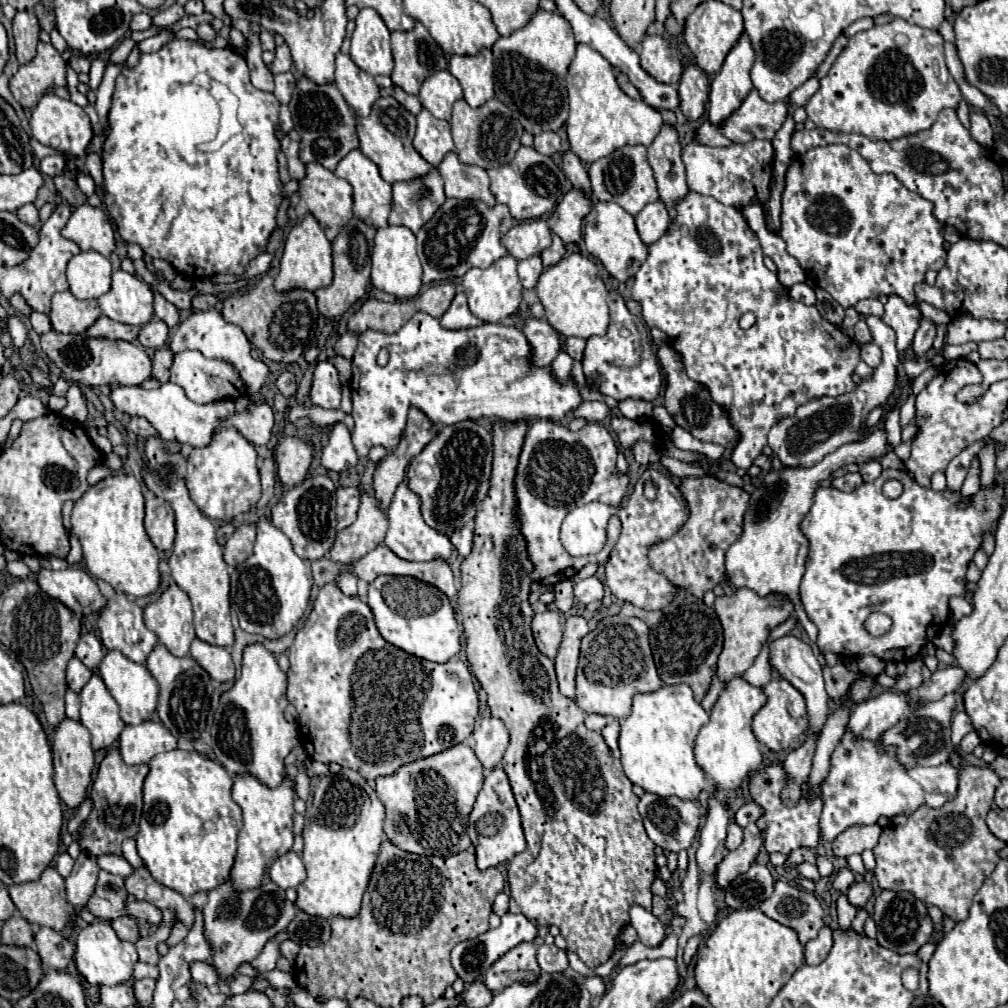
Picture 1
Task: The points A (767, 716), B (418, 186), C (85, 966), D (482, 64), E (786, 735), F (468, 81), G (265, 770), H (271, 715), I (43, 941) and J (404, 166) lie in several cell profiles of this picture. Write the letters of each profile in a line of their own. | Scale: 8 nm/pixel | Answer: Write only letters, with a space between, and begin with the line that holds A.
A E
B
C
D F
G H
I
J

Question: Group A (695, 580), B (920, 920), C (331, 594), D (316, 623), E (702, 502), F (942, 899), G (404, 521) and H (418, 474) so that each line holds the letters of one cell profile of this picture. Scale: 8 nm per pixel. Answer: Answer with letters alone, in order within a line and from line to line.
A E
B
C D
F
G
H

